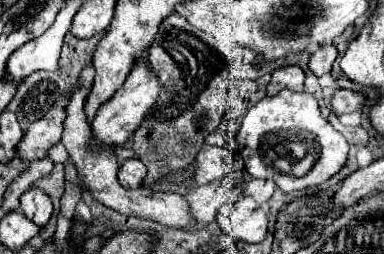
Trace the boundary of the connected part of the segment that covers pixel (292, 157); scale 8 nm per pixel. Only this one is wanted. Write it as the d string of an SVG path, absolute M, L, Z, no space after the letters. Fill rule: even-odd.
M280 90L276 96L266 96L256 102L244 116L236 136L236 144L244 158L244 168L252 178L274 180L284 192L302 192L332 178L346 162L348 142L322 118L316 98L308 92ZM282 144L282 150L276 146ZM302 150L302 152L294 152ZM302 158L316 158L308 172L298 176L296 166Z

